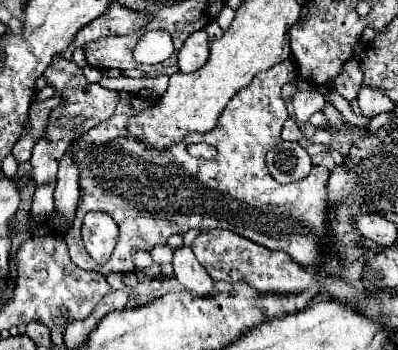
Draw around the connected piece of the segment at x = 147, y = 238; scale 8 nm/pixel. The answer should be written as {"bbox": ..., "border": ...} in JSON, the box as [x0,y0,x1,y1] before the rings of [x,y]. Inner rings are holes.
{"bbox":[64,58,328,274],"border":[[[286,58],[282,64],[260,72],[246,90],[240,90],[222,110],[218,126],[208,134],[186,136],[168,152],[152,152],[124,136],[126,122],[150,102],[138,94],[120,92],[116,112],[94,130],[80,136],[76,156],[80,156],[80,202],[76,208],[72,230],[64,236],[70,258],[84,270],[110,274],[134,272],[130,254],[134,250],[150,252],[158,244],[166,244],[172,234],[188,230],[226,228],[270,250],[284,250],[298,264],[312,268],[316,256],[316,240],[324,236],[324,212],[328,204],[326,184],[328,168],[314,166],[312,174],[296,184],[278,184],[266,168],[266,152],[280,142],[282,124],[288,110],[280,96],[286,82],[296,78],[294,62]],[[206,142],[218,148],[216,160],[202,160],[188,154],[188,146]],[[90,210],[106,212],[118,224],[118,244],[106,264],[92,260],[84,248],[81,228],[84,214]]]}

